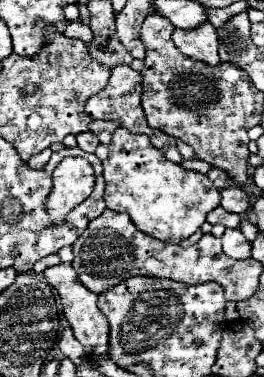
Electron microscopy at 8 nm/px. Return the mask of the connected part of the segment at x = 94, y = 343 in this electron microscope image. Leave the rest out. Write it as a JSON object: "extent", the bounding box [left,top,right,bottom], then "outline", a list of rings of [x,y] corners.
{"extent":[42,263,110,359],"outline":[[[62,263],[62,265],[56,265],[56,267],[50,267],[42,273],[46,277],[46,281],[58,289],[58,295],[62,299],[62,305],[64,305],[64,315],[68,319],[68,323],[72,325],[74,329],[74,335],[76,339],[82,343],[84,351],[86,351],[86,357],[88,359],[98,359],[98,357],[108,357],[108,351],[110,351],[110,325],[108,325],[108,319],[106,315],[98,309],[96,305],[96,293],[92,293],[90,289],[86,289],[80,279],[78,279],[78,273],[74,271],[74,267],[70,263]]]}

